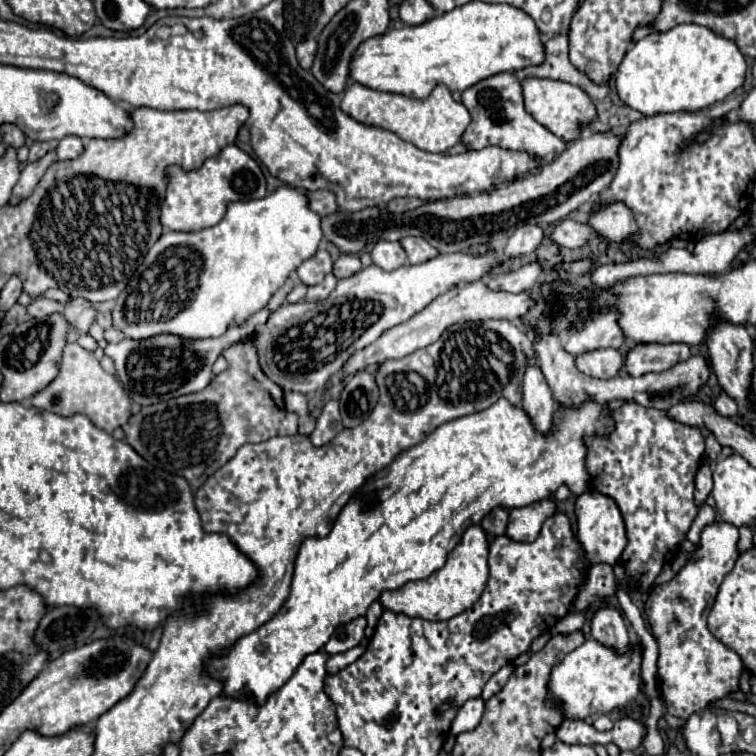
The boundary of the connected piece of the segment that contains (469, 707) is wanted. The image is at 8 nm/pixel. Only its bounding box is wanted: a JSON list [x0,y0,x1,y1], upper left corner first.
[451,698,485,736]

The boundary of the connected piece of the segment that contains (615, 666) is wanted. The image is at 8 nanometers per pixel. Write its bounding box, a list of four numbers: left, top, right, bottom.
[549,638,643,720]

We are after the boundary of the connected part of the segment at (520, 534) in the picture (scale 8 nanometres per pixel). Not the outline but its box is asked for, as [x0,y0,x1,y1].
[507,500,555,542]

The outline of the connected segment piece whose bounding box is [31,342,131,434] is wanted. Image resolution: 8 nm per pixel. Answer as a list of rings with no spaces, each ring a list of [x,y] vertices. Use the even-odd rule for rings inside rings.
[[[65,344],[63,348],[63,360],[59,364],[57,378],[39,394],[31,398],[31,404],[39,410],[59,414],[59,416],[73,416],[83,414],[87,416],[97,428],[105,432],[113,432],[115,428],[121,428],[129,416],[131,416],[131,400],[125,394],[119,380],[105,372],[99,364],[99,360],[93,356],[93,352],[81,348],[79,344]]]

